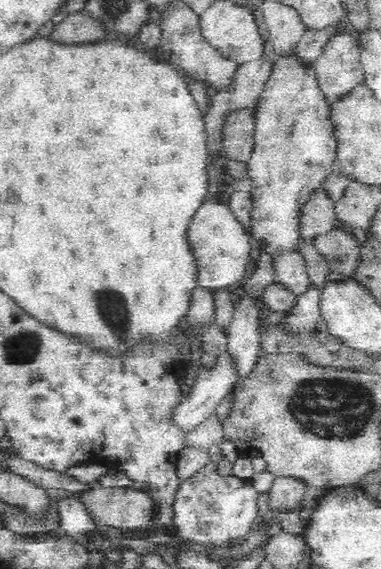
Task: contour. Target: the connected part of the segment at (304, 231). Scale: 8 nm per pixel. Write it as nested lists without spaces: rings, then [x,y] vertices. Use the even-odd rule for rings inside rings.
[[[317,187],[302,205],[298,215],[298,231],[301,240],[315,240],[318,236],[330,233],[337,221],[334,203],[327,197],[322,187]]]

